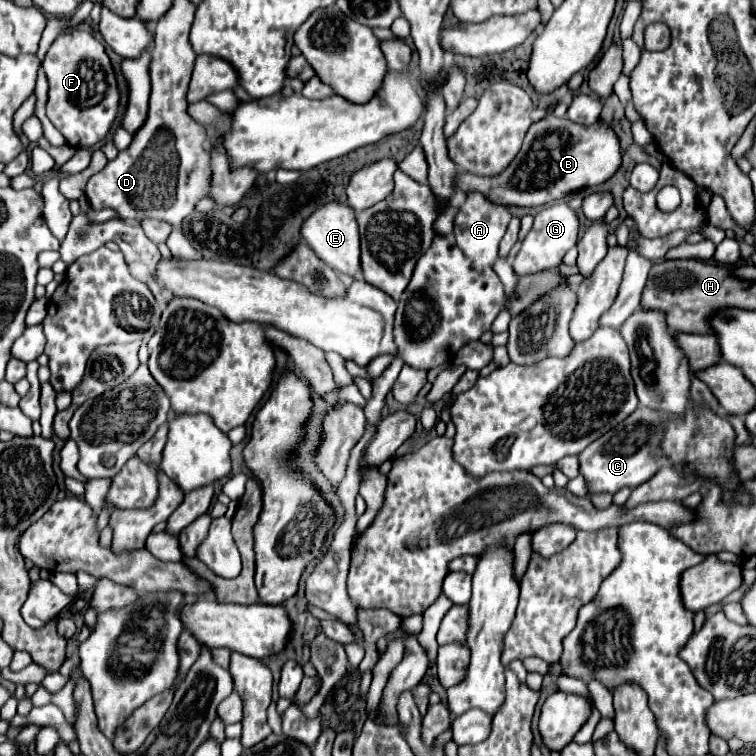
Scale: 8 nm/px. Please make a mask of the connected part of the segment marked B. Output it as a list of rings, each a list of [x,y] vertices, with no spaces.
[[[546,115],[544,119],[532,123],[524,137],[524,145],[508,171],[496,179],[484,179],[478,175],[458,173],[456,187],[462,191],[480,191],[488,199],[500,205],[518,207],[540,207],[564,199],[586,187],[596,187],[608,181],[622,165],[622,149],[616,131],[604,123],[578,125],[568,117]]]

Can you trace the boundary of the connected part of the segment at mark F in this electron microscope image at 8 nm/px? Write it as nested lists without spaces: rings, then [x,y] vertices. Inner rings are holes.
[[[66,31],[48,49],[42,61],[42,69],[50,85],[46,109],[48,119],[66,137],[70,147],[94,147],[108,133],[116,117],[120,99],[114,71],[104,45],[88,31]]]

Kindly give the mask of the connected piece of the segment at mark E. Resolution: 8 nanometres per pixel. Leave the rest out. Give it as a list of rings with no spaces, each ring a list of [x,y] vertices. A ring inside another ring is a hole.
[[[330,201],[326,205],[320,205],[304,223],[300,229],[302,239],[306,245],[334,271],[354,277],[360,267],[360,239],[358,239],[358,223],[354,217],[354,209],[340,201]]]

